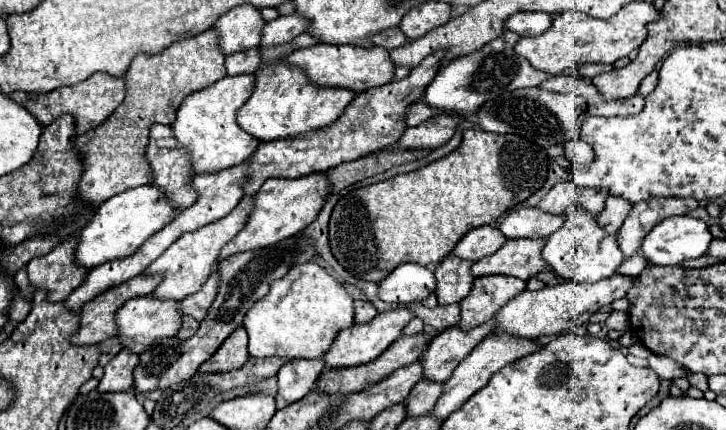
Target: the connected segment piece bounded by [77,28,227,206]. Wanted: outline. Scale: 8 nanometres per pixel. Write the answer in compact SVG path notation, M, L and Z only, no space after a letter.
M209 28L209 30L201 32L199 36L175 42L175 44L167 46L165 50L161 50L159 54L137 54L125 74L127 94L125 94L125 100L121 102L121 106L101 126L97 126L95 130L89 130L77 138L77 150L81 150L83 158L85 158L85 172L79 182L81 200L85 200L93 206L99 206L119 192L151 184L153 170L145 158L151 126L157 122L159 124L173 124L175 116L177 116L177 108L187 94L193 94L197 90L211 86L213 82L217 82L225 74L227 74L225 72L225 54L219 48L219 34L215 28Z

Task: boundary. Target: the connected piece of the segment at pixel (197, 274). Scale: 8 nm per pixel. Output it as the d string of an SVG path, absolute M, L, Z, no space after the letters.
M245 196L239 206L235 206L235 210L231 214L227 214L227 218L221 218L217 222L211 222L211 226L203 226L195 232L187 232L181 238L177 238L167 252L163 252L155 262L151 262L151 266L147 266L145 274L163 274L163 282L155 288L153 296L157 298L173 298L173 300L181 300L189 294L195 294L205 280L211 276L219 252L221 248L235 238L235 234L239 234L239 230L243 230L249 214L253 210L253 196Z

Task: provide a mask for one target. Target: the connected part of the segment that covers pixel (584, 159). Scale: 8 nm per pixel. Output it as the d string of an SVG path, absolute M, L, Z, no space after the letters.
M571 140L565 144L565 156L571 162L579 162L579 164L587 164L591 162L591 158L595 158L595 154L591 152L591 146L587 146L583 140Z

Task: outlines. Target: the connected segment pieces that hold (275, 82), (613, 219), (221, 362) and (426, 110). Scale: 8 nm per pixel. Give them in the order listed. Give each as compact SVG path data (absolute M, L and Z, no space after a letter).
M283 58L263 64L255 72L255 78L257 78L255 92L245 102L245 106L239 108L237 122L245 132L259 138L261 142L289 138L309 130L319 130L323 126L329 126L343 114L347 104L357 96L357 92L343 90L343 88L311 86L311 82L307 82L305 70L299 66L287 66Z
M609 196L605 210L597 216L597 222L607 232L615 234L621 228L621 224L625 222L625 218L631 212L631 208L633 208L633 202L629 202L625 198L619 198L619 196Z
M237 328L217 350L215 356L211 356L203 366L199 366L199 372L231 372L239 370L249 360L247 352L247 332L243 328Z
M421 100L421 102L417 102L417 104L413 104L413 106L409 108L405 120L407 120L409 126L419 126L419 124L431 120L435 114L437 114L437 110L433 110L431 106L427 106L427 102Z

